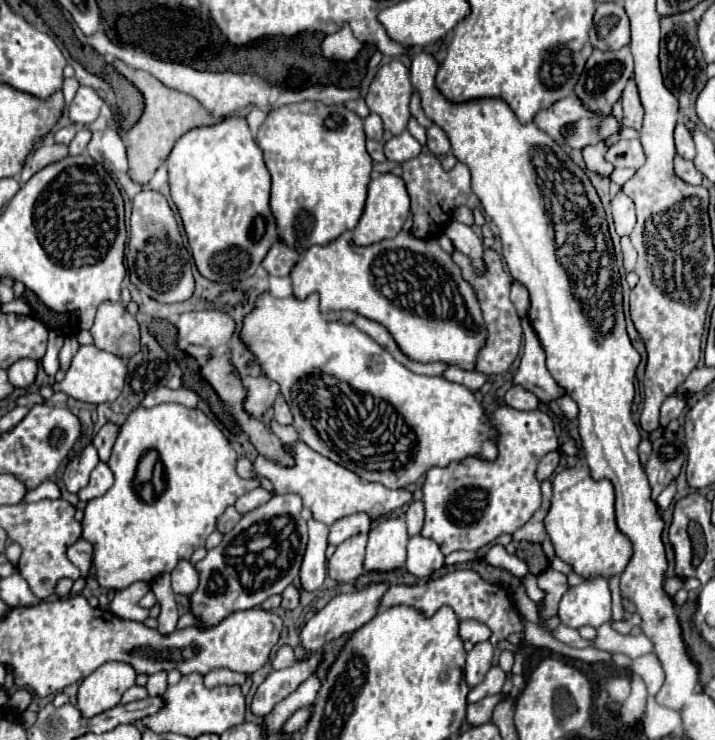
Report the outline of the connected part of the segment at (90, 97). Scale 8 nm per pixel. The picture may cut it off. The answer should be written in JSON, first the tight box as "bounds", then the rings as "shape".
{"bounds":[69,86,103,126],"shape":[[[79,86],[73,102],[69,104],[69,120],[75,126],[85,126],[89,122],[93,122],[99,116],[103,100],[99,98],[99,94],[87,86]]]}

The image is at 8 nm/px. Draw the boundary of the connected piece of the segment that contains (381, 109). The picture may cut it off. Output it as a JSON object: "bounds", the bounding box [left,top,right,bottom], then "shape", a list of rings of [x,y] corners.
{"bounds":[365,60,413,134],"shape":[[[391,60],[379,68],[375,74],[365,102],[371,112],[379,114],[385,130],[391,134],[401,134],[407,128],[409,98],[413,86],[409,80],[409,70],[401,60]]]}

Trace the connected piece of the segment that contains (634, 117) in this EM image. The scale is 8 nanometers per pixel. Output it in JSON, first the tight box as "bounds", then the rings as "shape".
{"bounds":[621,80,643,130],"shape":[[[633,80],[627,82],[621,100],[623,100],[623,120],[621,120],[621,124],[629,126],[629,128],[635,128],[635,130],[641,130],[643,106],[641,106],[641,100],[639,100],[639,94],[637,94],[637,86],[635,86]]]}

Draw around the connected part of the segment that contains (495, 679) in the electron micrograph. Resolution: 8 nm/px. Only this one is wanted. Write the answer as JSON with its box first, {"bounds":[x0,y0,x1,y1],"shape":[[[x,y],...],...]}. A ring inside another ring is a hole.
{"bounds":[467,666,507,702],"shape":[[[493,666],[493,668],[487,672],[485,680],[469,692],[467,702],[479,702],[479,700],[481,700],[481,698],[485,698],[485,696],[499,694],[499,692],[501,692],[501,688],[503,688],[505,678],[507,678],[507,674],[505,674],[499,666]]]}

